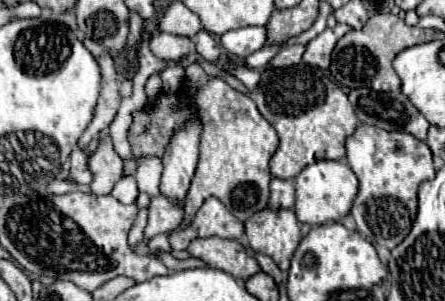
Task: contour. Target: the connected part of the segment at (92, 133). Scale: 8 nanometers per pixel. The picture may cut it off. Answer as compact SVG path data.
M85 38L83 44L93 54L97 64L101 66L101 94L99 94L99 100L97 100L97 106L95 106L95 116L93 116L91 124L87 126L85 134L79 140L81 148L87 146L89 140L99 136L99 132L109 128L109 124L115 118L115 114L119 110L119 104L121 104L121 96L119 96L119 90L117 90L117 72L115 72L113 58L109 56L109 52L101 44L97 44L91 38Z

